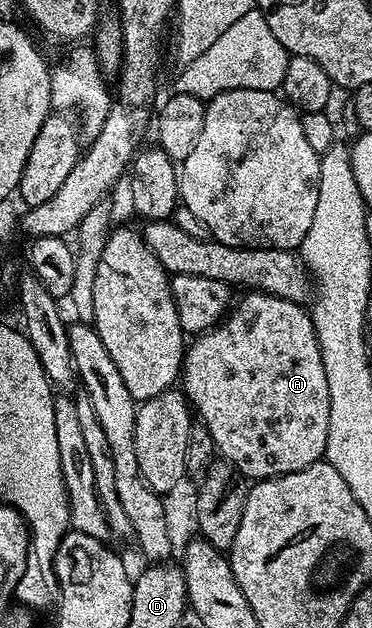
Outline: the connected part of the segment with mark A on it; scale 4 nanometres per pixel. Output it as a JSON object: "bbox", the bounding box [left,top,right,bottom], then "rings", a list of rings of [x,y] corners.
{"bbox":[181,299,329,481],"rings":[[[259,299],[263,301],[243,301],[234,306],[233,312],[222,323],[216,324],[214,329],[196,336],[190,342],[189,348],[183,354],[183,368],[181,370],[181,389],[194,412],[205,421],[209,435],[212,436],[216,450],[222,460],[231,466],[236,474],[244,473],[255,481],[263,481],[267,477],[289,475],[293,471],[301,471],[313,463],[324,460],[329,437],[329,385],[325,379],[325,367],[321,363],[321,349],[315,335],[315,328],[310,314],[292,299]]]}

